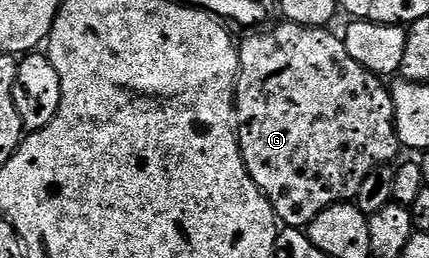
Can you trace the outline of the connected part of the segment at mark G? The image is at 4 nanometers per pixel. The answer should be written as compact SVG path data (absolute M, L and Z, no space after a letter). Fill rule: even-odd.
M283 24L240 41L234 115L238 146L252 183L260 187L285 228L305 230L320 211L353 202L360 183L368 179L372 170L391 164L393 157L400 153L400 146L387 82L360 67L348 55L348 47L344 47L337 32L329 33L331 30L326 27Z

